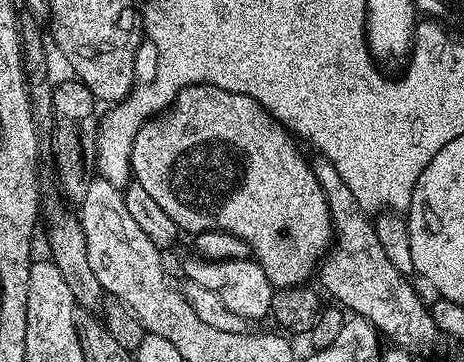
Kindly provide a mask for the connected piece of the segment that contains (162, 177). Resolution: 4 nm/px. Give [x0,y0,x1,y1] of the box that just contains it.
[131,83,333,289]

